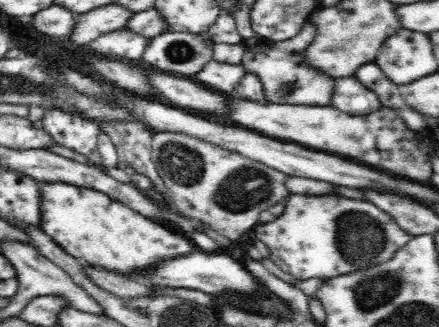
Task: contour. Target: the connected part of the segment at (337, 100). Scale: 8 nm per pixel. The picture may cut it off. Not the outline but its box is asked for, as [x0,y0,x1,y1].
[331,76,381,116]

